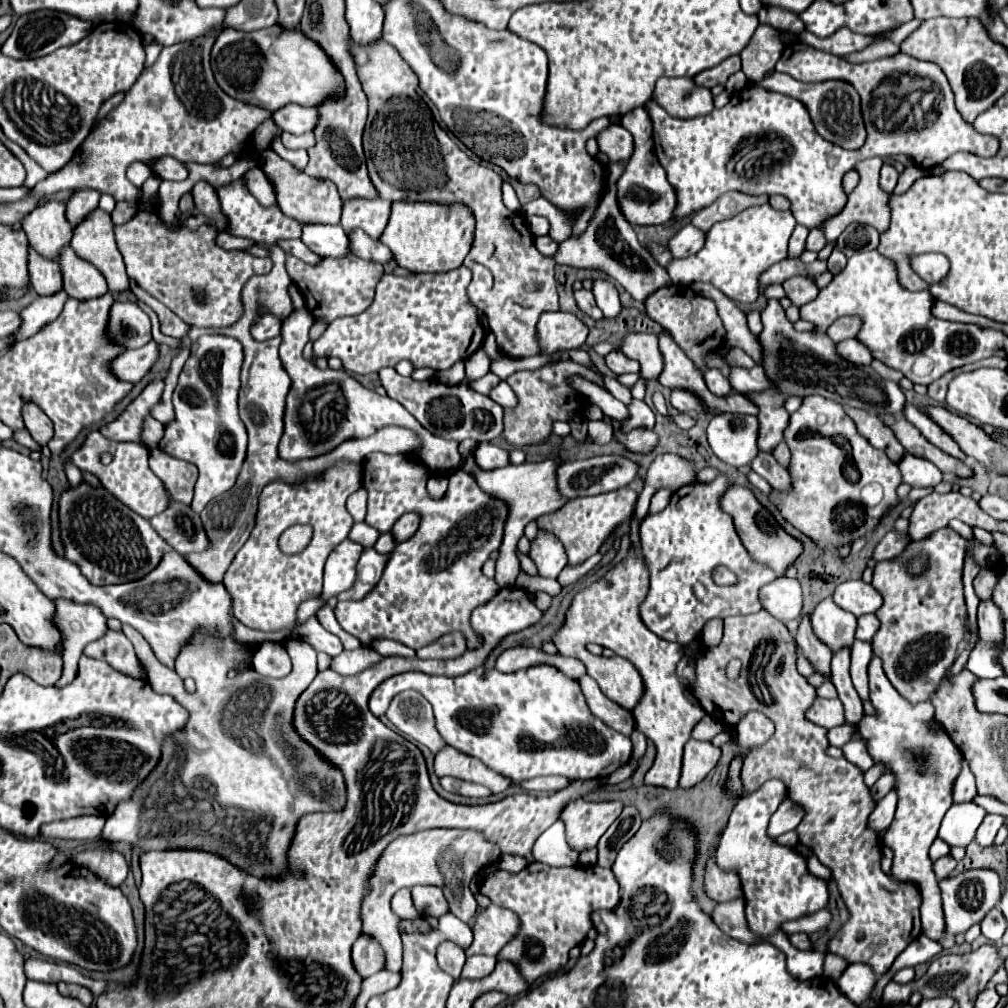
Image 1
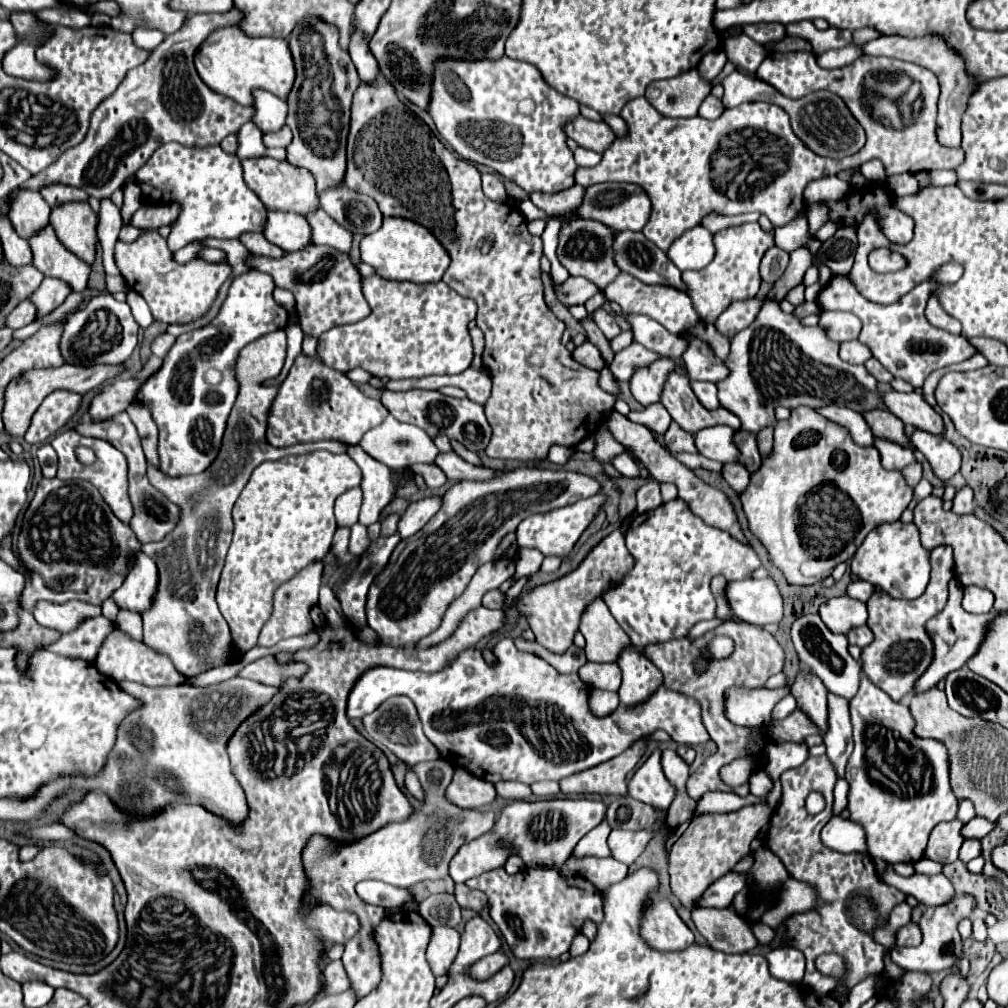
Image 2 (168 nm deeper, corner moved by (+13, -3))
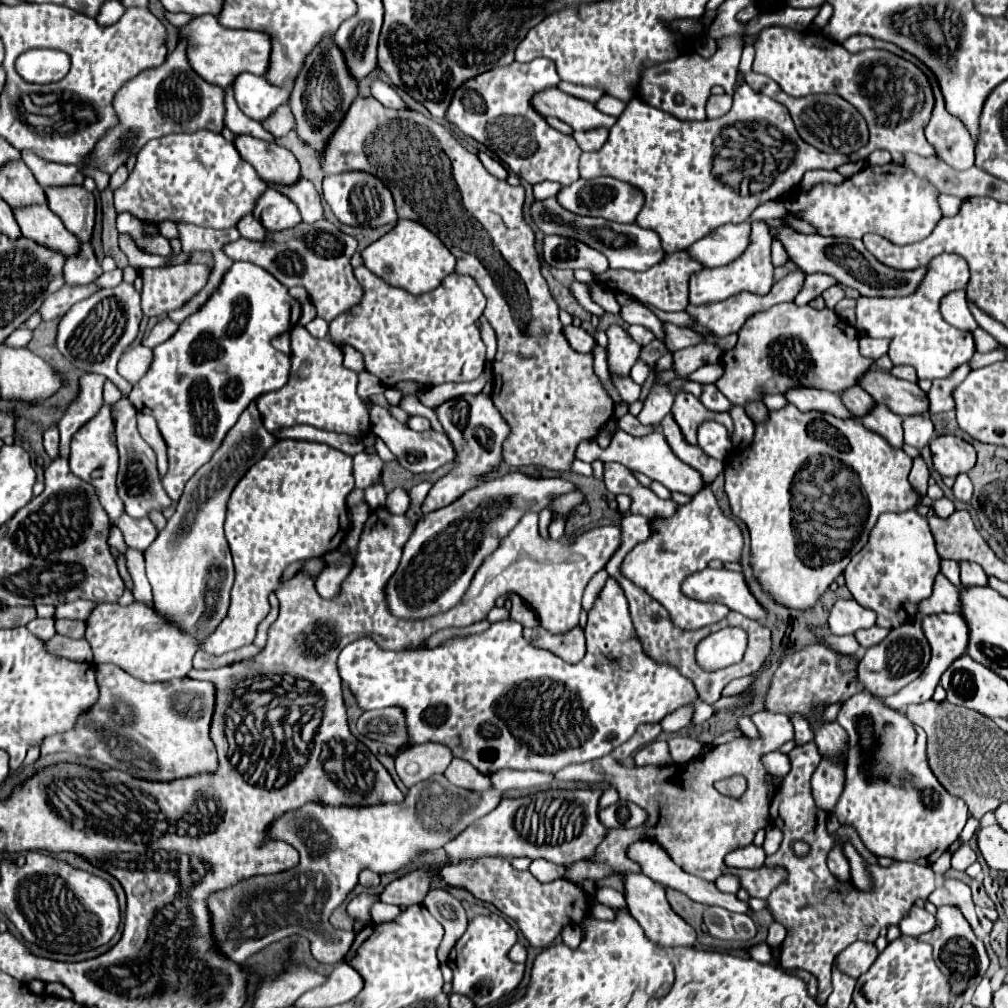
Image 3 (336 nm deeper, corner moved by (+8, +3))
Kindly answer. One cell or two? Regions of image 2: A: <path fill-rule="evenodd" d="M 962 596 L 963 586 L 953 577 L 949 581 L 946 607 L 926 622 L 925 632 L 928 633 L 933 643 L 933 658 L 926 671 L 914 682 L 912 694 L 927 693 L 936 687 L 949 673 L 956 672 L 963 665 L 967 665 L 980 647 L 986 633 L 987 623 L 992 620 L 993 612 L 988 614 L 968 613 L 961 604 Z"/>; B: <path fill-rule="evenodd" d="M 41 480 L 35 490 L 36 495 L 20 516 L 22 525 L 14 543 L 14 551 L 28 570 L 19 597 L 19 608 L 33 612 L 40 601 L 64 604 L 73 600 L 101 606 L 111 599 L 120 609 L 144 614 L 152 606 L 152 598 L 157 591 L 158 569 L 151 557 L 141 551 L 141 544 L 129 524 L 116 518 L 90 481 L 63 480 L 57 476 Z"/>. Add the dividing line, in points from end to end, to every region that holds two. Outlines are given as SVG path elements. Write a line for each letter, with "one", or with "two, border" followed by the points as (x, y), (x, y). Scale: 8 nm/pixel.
A: one
B: two, border (140, 550), (132, 557), (127, 573), (121, 584), (111, 595), (111, 598)

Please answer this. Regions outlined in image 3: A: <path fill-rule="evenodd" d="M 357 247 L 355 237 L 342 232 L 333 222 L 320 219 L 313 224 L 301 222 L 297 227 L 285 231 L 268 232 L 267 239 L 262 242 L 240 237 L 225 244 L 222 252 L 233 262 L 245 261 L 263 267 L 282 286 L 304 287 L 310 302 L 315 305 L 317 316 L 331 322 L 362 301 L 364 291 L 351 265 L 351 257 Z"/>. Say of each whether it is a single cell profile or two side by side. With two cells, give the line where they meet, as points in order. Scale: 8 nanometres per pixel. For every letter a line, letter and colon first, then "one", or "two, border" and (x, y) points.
A: one

